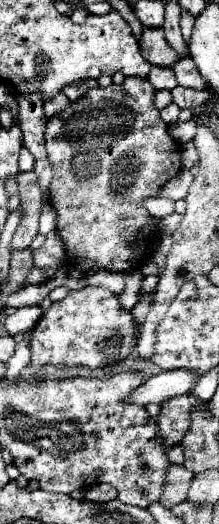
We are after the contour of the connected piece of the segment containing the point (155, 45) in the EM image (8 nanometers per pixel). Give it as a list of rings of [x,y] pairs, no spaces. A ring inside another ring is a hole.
[[[145,28],[143,30],[143,44],[141,44],[143,58],[153,66],[173,66],[181,56],[167,44],[165,34],[161,28]]]

